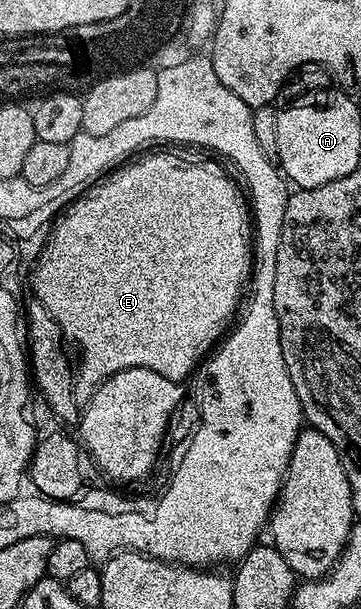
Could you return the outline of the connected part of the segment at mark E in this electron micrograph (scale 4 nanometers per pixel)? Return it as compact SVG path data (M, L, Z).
M151 152L140 160L134 160L124 163L90 185L82 195L73 199L55 216L47 234L47 241L37 252L39 261L36 262L35 273L31 276L34 299L46 310L48 316L55 319L62 339L67 342L72 340L79 351L79 365L74 365L73 368L73 388L76 393L95 392L110 376L126 368L157 370L157 374L163 374L170 380L186 381L186 376L190 372L192 375L204 357L224 339L232 323L231 315L239 304L239 291L245 288L245 281L249 276L249 208L240 185L235 185L223 173L222 166L206 164L203 160L186 160L185 157L174 156L171 152Z

